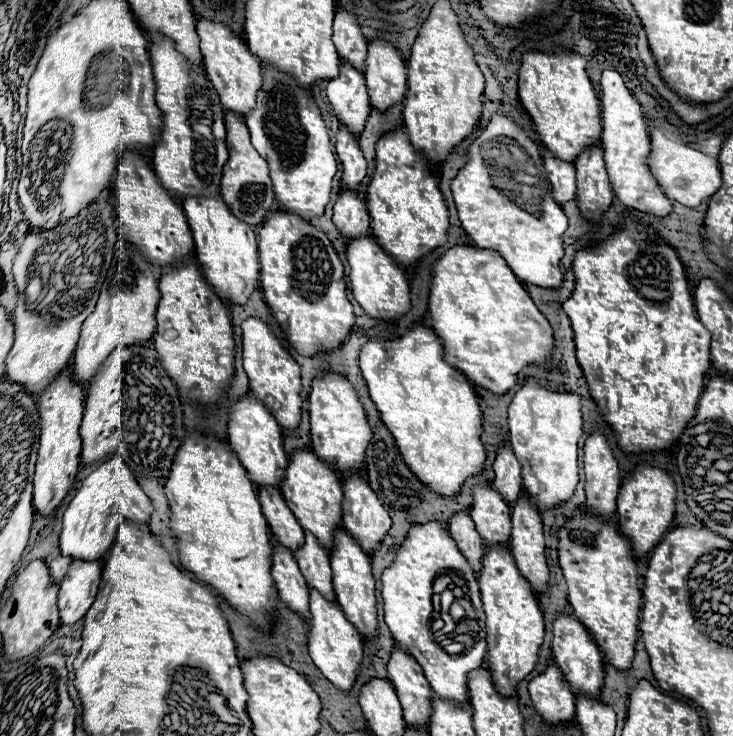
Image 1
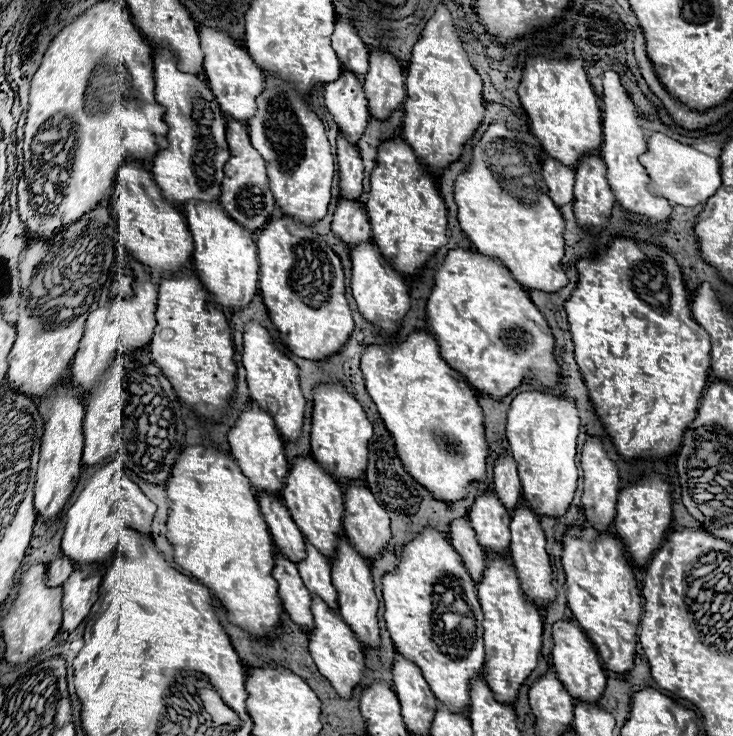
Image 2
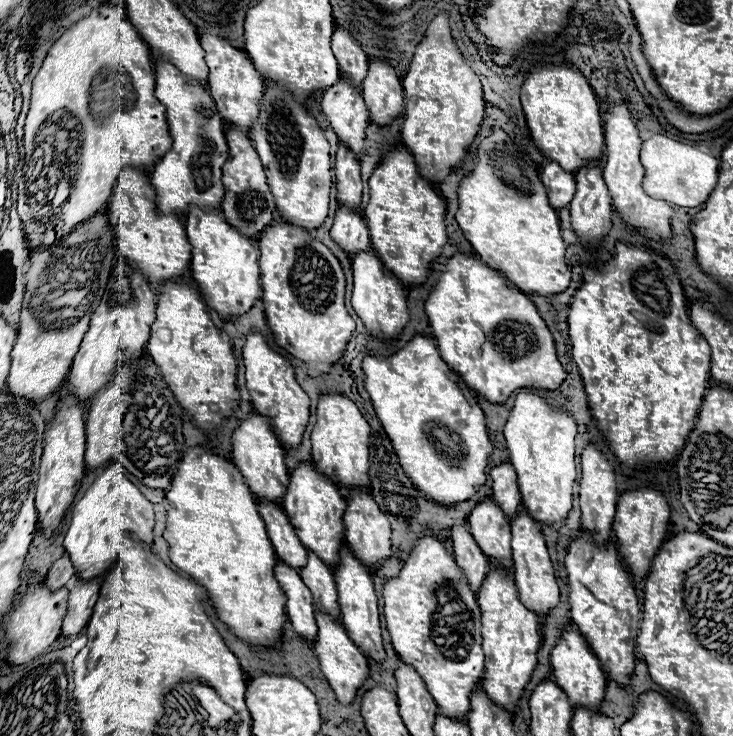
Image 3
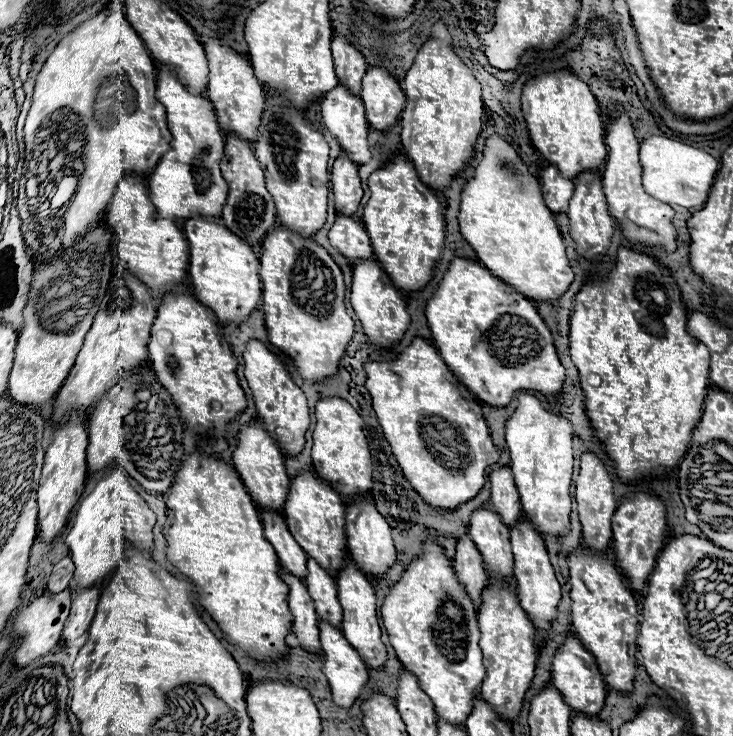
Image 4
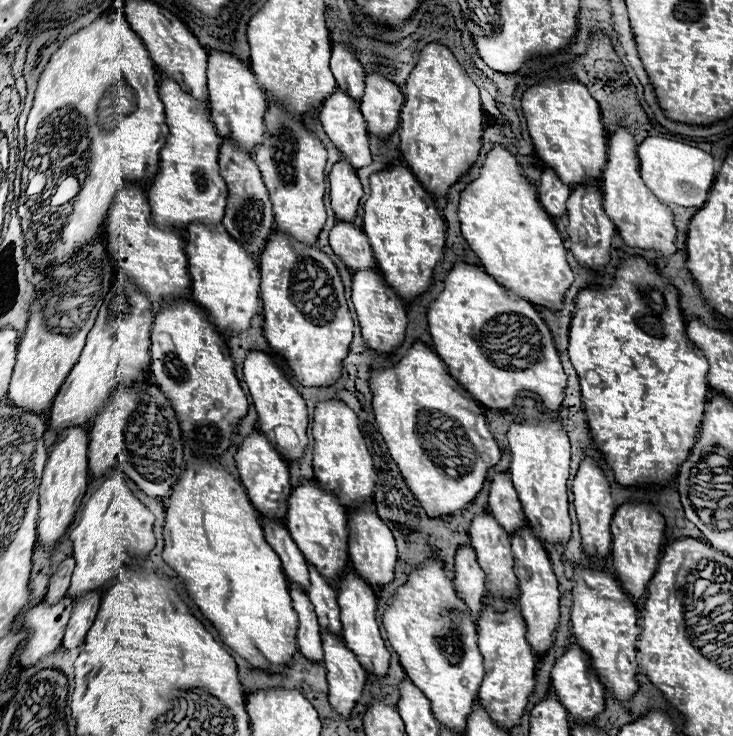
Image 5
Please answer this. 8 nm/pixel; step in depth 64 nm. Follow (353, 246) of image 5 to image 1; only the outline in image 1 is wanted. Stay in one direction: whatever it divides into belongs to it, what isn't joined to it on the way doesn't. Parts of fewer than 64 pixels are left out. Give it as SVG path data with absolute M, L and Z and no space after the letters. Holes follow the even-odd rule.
M342 190L338 194L338 200L334 204L334 224L342 232L344 238L352 236L364 236L364 232L370 232L370 216L366 208L366 200L360 198L354 190Z

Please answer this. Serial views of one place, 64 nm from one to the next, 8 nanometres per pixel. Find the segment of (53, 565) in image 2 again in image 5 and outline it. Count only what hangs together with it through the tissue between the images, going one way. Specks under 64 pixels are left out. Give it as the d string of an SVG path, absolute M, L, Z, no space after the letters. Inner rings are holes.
M66 558L64 562L60 562L56 574L50 578L50 586L48 586L48 594L46 594L46 602L56 602L60 600L60 596L66 594L68 586L70 586L70 576L74 570L74 560Z

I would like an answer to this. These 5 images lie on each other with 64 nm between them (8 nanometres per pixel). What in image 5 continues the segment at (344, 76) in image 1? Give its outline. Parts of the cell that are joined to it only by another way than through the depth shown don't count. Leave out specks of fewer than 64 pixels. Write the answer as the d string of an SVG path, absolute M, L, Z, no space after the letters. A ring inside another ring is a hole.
M336 88L336 92L330 94L322 104L320 122L332 144L342 152L342 158L348 160L356 170L372 162L368 150L368 130L360 112L360 102Z

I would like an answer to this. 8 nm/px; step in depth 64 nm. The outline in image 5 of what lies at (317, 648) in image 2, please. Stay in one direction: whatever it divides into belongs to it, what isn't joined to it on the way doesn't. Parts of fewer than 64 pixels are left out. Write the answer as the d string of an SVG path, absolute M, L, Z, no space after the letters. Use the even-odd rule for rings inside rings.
M322 632L322 648L330 686L330 704L336 712L348 718L366 684L366 670L338 634Z

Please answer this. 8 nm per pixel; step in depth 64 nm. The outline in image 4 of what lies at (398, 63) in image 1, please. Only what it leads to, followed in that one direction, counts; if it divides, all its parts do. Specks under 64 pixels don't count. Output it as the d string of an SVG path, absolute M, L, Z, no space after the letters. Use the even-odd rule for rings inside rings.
M370 68L362 80L360 98L364 100L368 122L376 130L390 130L404 110L406 96L386 68Z

